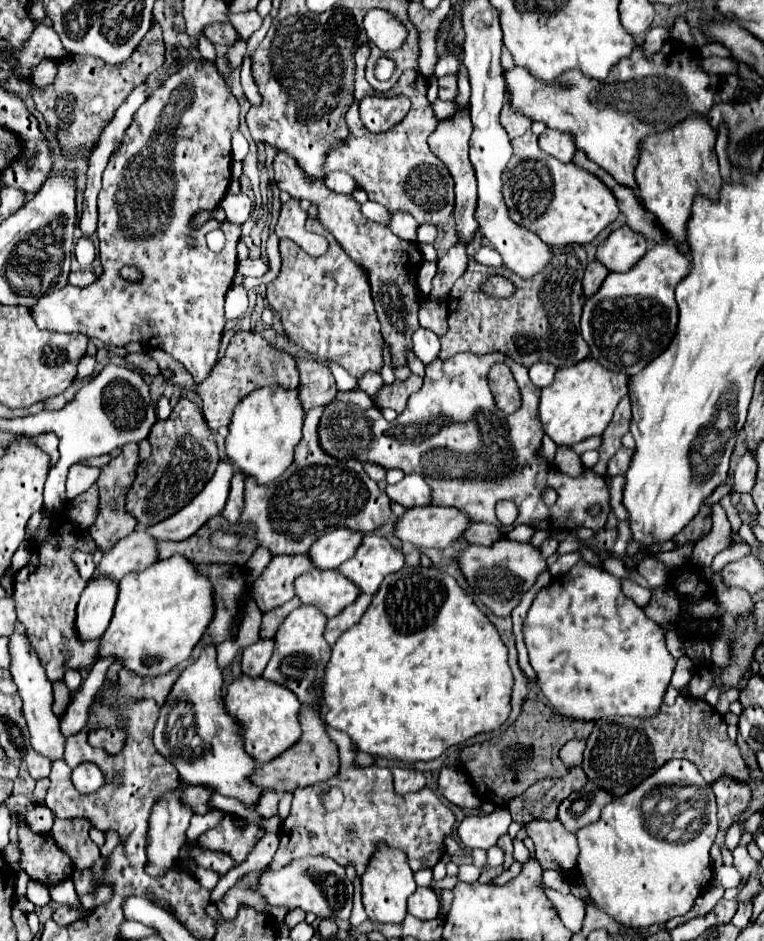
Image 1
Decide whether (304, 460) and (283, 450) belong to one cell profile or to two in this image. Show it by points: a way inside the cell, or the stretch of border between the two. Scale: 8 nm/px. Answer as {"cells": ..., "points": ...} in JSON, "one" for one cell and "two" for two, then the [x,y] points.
{"cells":"two","points":[[264,485],[276,481],[283,473],[286,473],[286,470],[293,463],[294,450],[302,439],[304,416]]}

